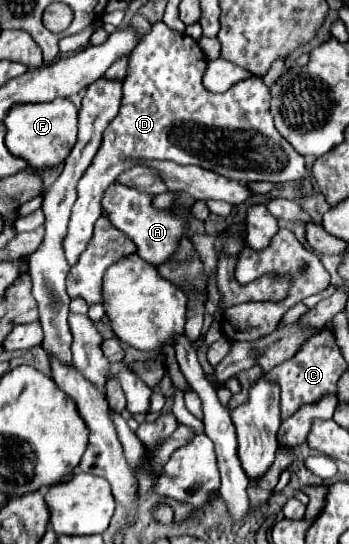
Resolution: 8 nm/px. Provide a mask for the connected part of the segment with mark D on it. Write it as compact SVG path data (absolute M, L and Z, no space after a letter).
M154 23L152 31L134 47L128 73L124 77L124 97L120 113L114 117L114 121L106 127L102 145L92 159L92 165L78 183L78 199L72 209L68 235L64 239L64 251L70 265L74 265L80 257L80 253L88 247L88 241L92 237L94 221L102 215L100 199L104 189L124 171L136 167L138 161L148 159L168 159L180 165L198 165L204 169L210 169L218 175L224 175L226 179L252 183L252 181L272 181L272 183L286 183L286 181L298 181L306 173L306 161L292 149L292 145L276 131L274 119L270 113L270 97L268 87L260 77L250 77L246 81L240 81L230 87L230 91L222 95L212 95L202 87L202 75L206 69L206 55L200 47L192 45L192 38L184 33L170 30L165 23Z

